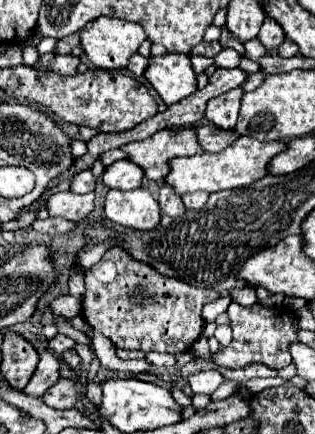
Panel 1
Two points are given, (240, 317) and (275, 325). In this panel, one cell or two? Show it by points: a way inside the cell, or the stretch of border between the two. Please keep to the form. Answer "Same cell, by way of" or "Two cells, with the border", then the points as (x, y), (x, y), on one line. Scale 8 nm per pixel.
Same cell, by way of (261, 321)

